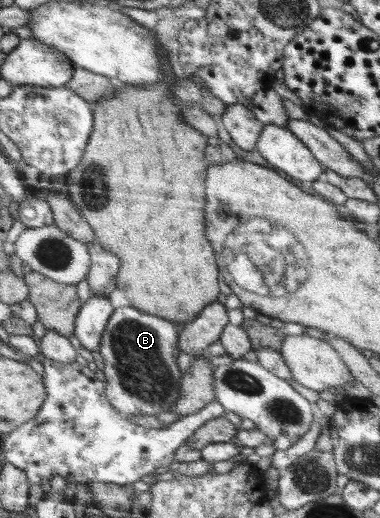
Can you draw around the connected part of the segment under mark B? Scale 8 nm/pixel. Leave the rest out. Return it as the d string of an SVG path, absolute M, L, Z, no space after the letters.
M127 306L116 310L103 338L101 355L108 398L113 407L129 419L141 415L171 412L181 399L184 372L179 366L183 327L161 316Z

